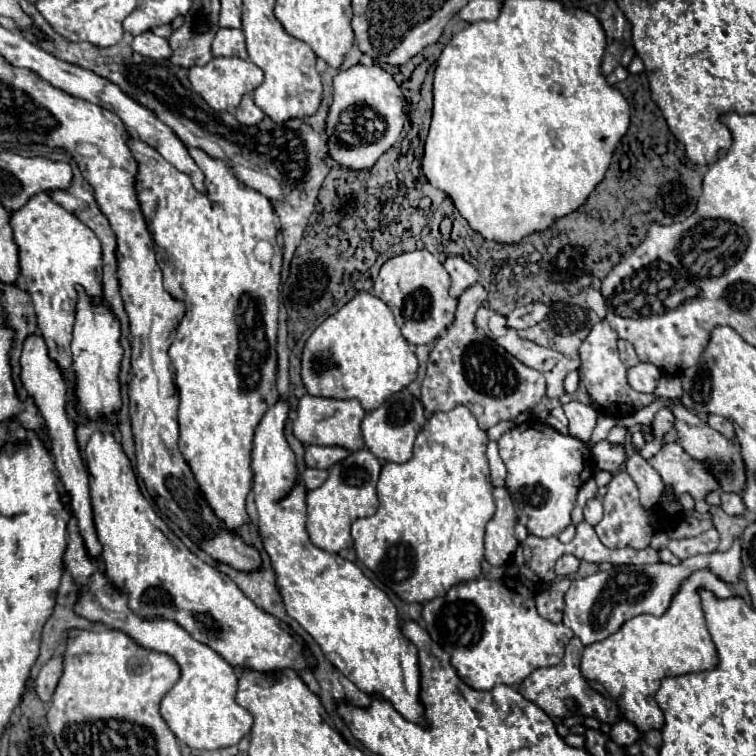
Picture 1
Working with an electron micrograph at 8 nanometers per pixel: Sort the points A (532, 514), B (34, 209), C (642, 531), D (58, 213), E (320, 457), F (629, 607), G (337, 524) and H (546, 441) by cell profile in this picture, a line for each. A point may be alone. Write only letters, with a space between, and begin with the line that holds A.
A H
B D
C
E
F
G

